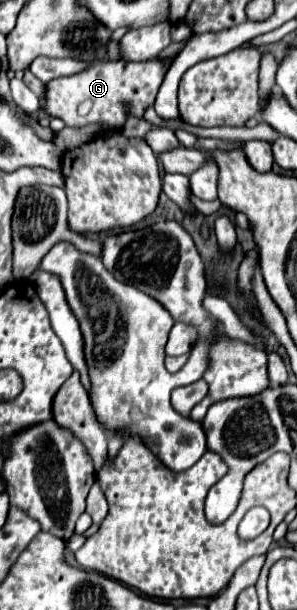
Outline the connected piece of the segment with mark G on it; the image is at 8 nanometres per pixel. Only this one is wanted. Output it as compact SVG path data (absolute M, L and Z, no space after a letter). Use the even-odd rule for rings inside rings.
M175 56L159 62L123 62L123 60L99 60L85 72L55 78L45 84L41 110L51 118L61 118L67 126L87 126L103 122L107 126L123 126L127 112L125 104L131 104L135 116L143 116L145 108L155 102L159 86L173 64Z

